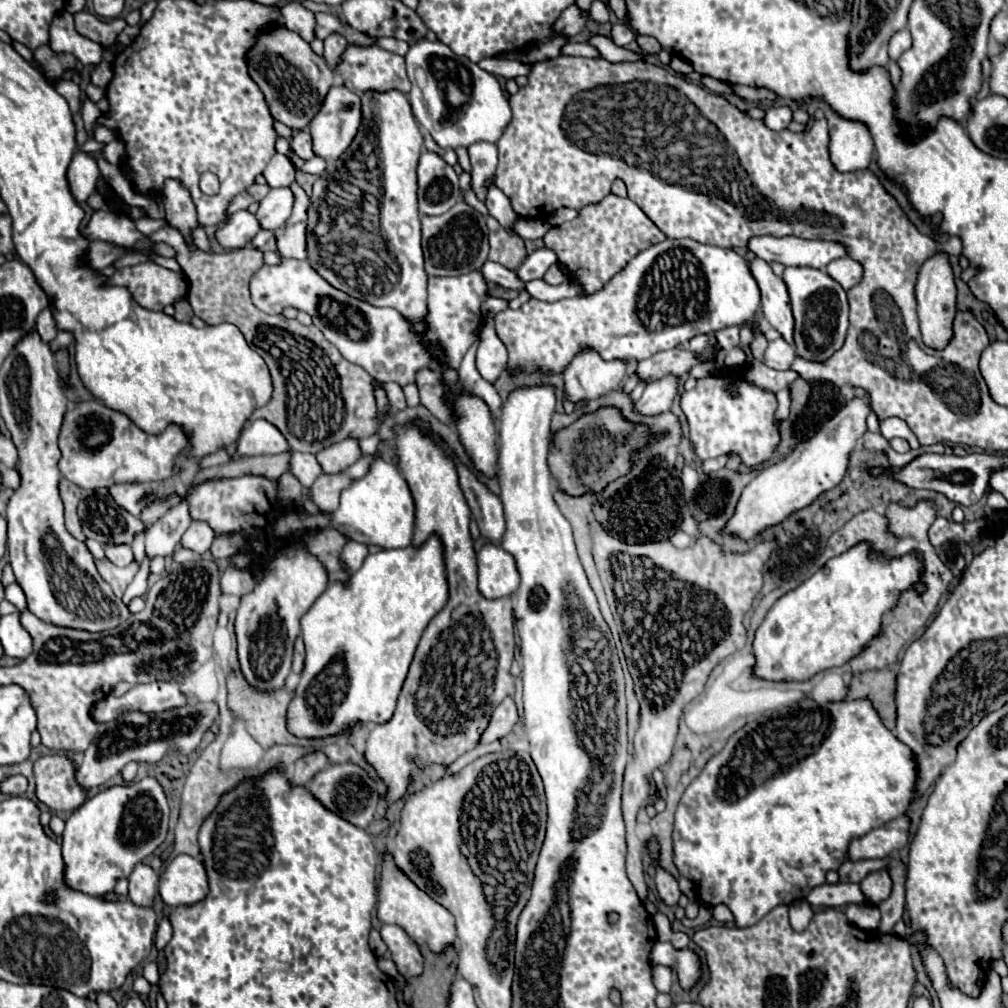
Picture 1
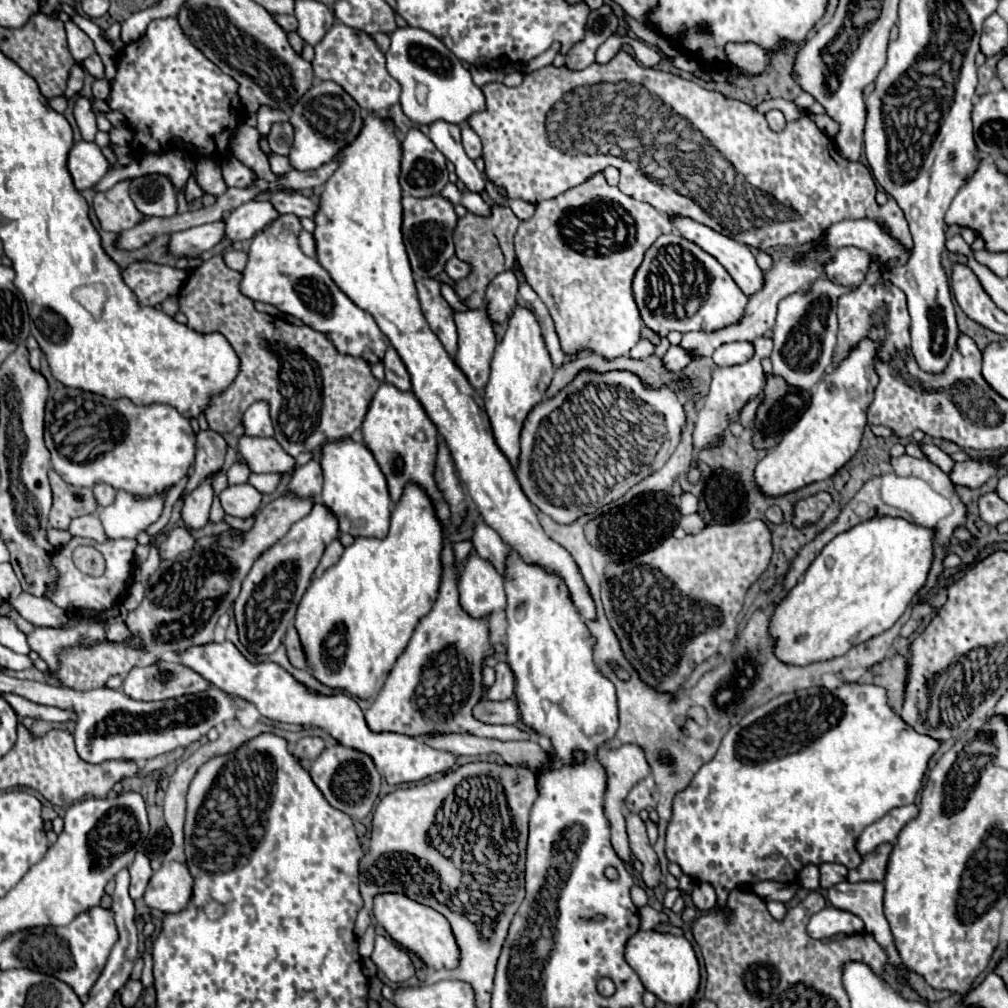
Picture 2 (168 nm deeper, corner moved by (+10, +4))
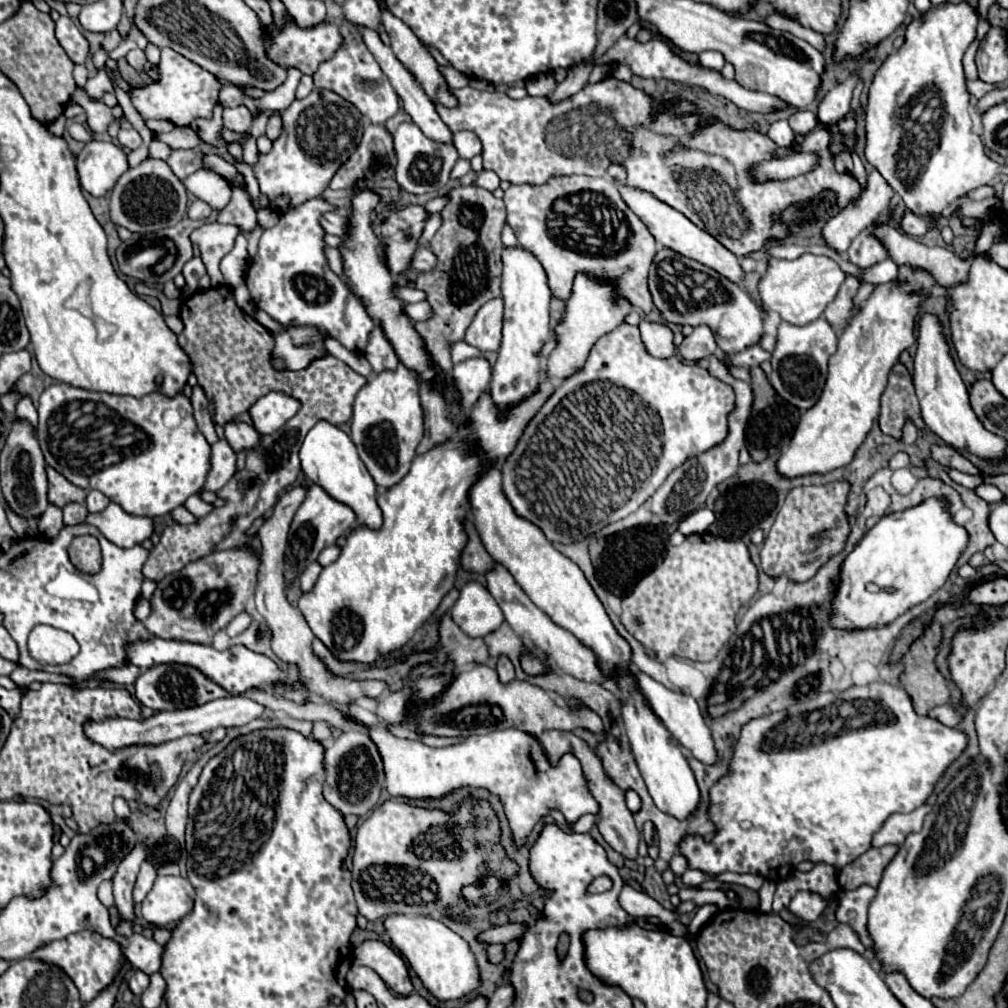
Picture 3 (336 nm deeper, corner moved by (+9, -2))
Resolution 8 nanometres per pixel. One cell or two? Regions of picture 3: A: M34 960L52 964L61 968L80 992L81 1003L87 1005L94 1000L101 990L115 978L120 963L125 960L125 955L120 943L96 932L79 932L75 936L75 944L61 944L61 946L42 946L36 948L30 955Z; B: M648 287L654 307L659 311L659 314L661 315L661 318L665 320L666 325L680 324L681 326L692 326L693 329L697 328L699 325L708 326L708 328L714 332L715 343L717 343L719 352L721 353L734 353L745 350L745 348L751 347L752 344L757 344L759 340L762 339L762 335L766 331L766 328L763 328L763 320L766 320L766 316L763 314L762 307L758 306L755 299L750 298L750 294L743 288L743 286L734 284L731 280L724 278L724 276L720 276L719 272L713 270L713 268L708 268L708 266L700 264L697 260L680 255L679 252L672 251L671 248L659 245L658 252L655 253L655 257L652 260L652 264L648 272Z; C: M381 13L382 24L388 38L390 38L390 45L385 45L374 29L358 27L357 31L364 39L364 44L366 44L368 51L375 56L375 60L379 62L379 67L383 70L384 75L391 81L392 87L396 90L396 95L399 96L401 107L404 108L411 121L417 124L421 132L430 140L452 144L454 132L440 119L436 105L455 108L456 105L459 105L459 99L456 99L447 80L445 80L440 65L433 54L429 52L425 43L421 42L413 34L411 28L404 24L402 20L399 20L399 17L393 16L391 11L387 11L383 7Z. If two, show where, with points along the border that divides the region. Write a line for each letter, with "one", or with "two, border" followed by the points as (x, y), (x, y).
A: one
B: one
C: two, border (390, 45), (389, 47), (394, 55), (413, 75), (425, 95), (435, 105)

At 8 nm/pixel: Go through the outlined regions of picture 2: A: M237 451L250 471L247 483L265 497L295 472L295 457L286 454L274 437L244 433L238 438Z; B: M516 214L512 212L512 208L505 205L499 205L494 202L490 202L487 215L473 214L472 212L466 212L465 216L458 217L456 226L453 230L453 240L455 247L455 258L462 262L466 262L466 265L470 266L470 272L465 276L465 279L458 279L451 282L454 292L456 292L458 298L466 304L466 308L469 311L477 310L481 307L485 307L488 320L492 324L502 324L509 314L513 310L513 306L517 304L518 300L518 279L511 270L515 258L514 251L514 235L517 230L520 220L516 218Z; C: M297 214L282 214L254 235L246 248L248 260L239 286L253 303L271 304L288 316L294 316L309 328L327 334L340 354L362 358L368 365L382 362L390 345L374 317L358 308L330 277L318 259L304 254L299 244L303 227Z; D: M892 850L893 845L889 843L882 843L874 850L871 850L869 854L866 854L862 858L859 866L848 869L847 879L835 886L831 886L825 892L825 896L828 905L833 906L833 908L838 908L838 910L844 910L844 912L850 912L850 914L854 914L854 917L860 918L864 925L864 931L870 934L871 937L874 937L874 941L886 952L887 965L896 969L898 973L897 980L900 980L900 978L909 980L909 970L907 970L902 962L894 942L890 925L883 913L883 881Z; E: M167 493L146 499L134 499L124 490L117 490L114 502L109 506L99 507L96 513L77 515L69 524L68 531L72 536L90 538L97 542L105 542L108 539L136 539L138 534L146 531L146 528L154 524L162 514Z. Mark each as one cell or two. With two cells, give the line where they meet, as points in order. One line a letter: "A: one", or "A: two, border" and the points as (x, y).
A: two, border (250, 471), (256, 473), (275, 471), (284, 477)
B: two, border (510, 269), (502, 271), (487, 286), (483, 297), (484, 305)
C: one
D: two, border (847, 878), (852, 882), (865, 880), (882, 882)
E: two, border (95, 514), (98, 516), (102, 531), (108, 538)

